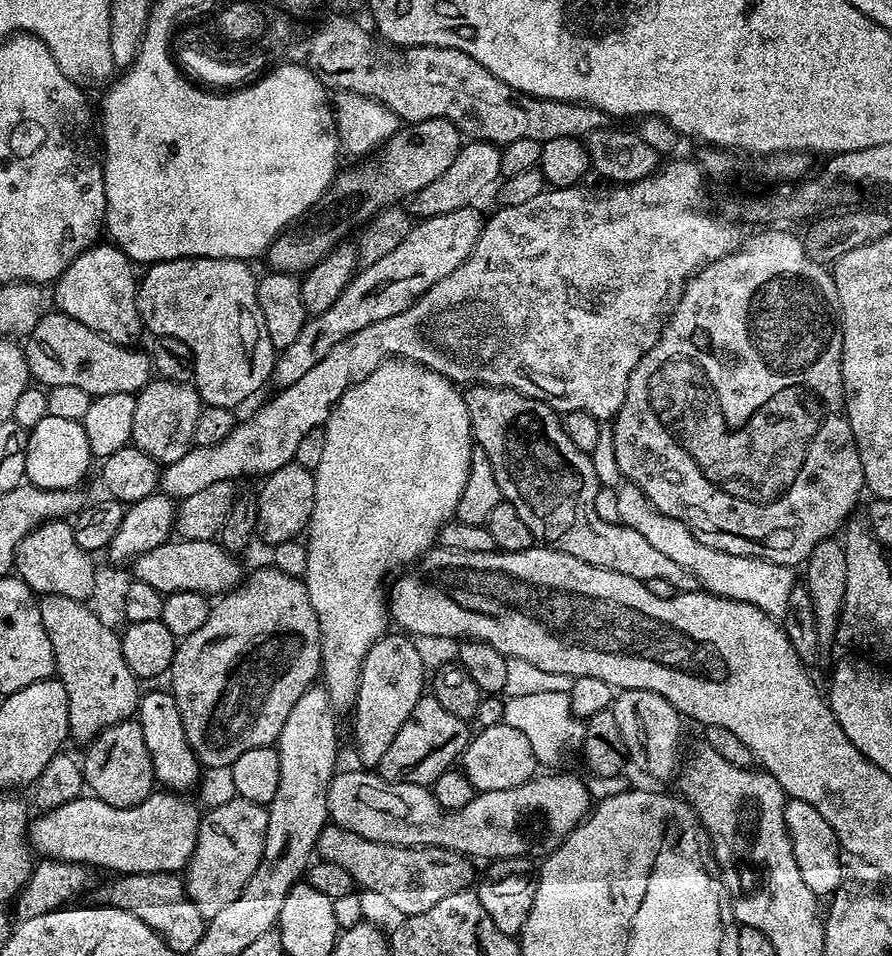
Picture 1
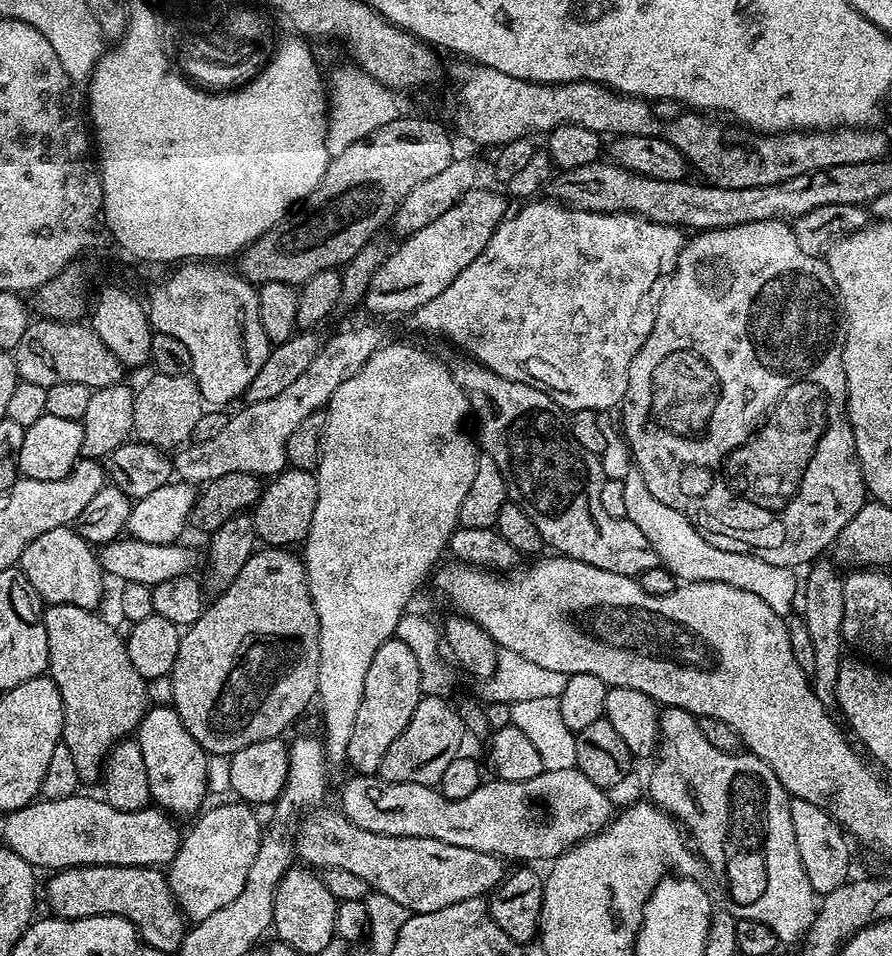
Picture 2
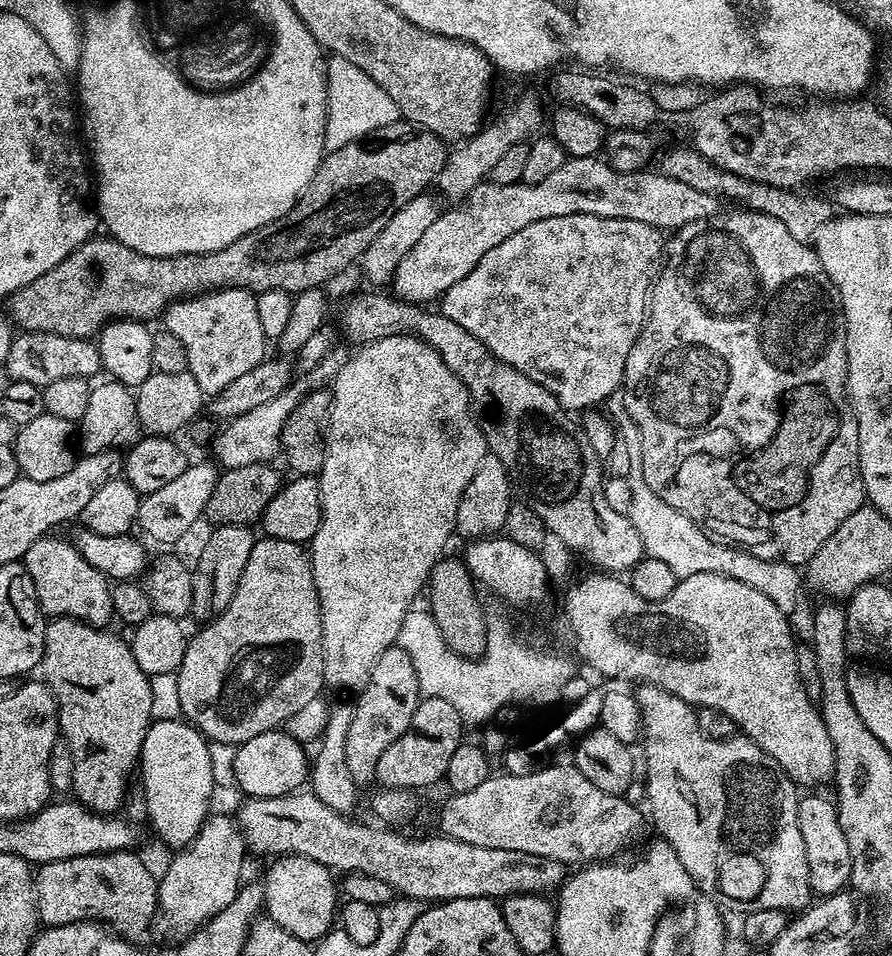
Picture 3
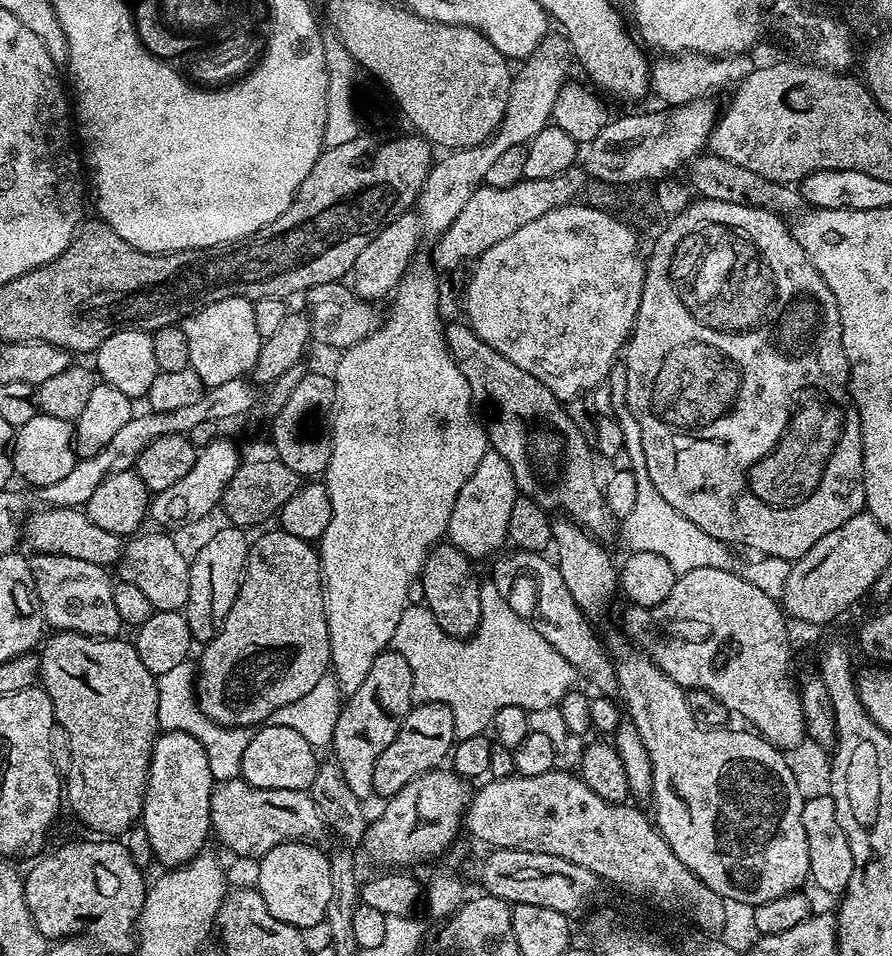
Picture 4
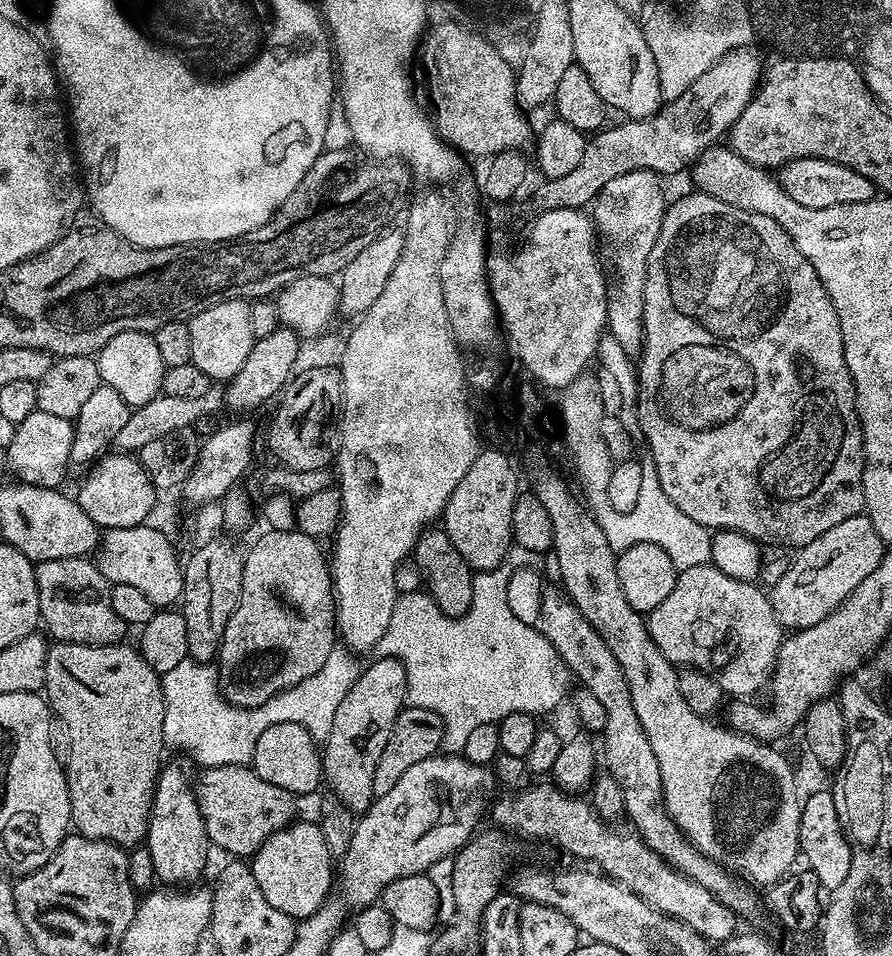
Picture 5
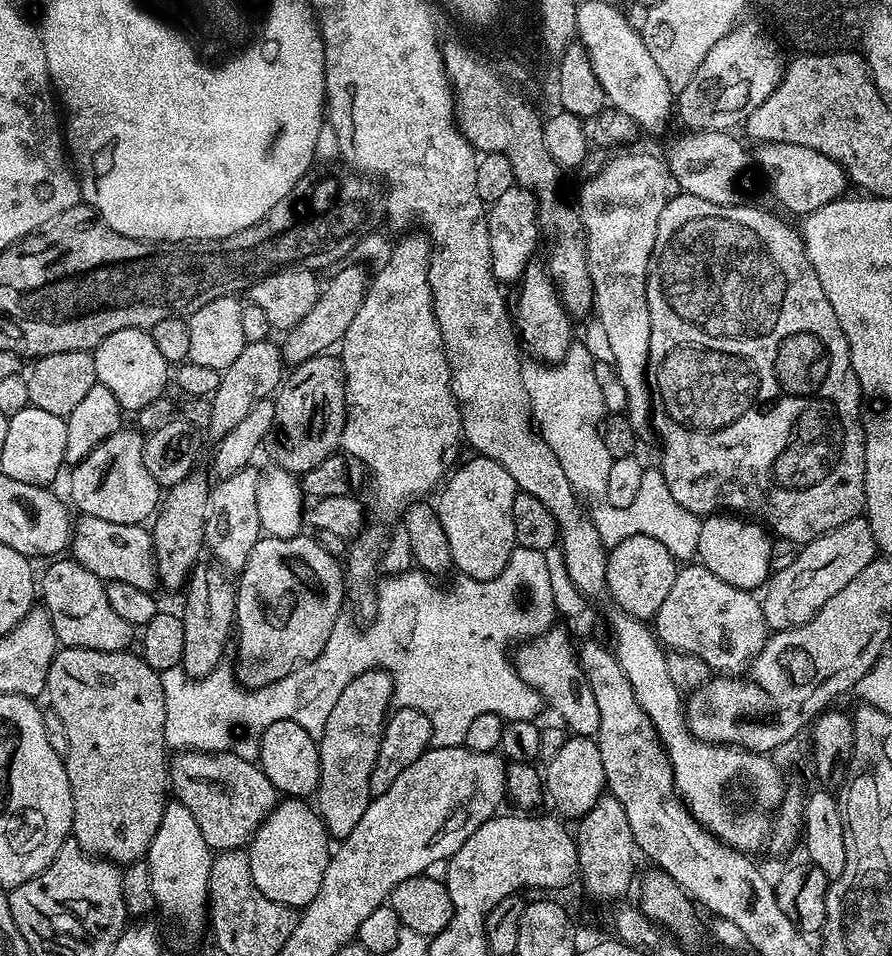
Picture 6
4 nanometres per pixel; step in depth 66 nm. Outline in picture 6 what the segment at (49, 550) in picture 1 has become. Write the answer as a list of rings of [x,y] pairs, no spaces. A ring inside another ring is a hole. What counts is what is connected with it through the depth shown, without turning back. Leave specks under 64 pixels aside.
[[[56,558],[49,564],[52,565],[45,570],[44,577],[42,575],[39,577],[38,588],[42,593],[42,607],[54,626],[57,645],[65,648],[81,648],[82,650],[102,650],[103,652],[129,651],[134,644],[134,626],[130,622],[125,622],[110,607],[110,601],[106,598],[105,581],[90,574],[90,570],[86,570],[77,560],[71,558]]]

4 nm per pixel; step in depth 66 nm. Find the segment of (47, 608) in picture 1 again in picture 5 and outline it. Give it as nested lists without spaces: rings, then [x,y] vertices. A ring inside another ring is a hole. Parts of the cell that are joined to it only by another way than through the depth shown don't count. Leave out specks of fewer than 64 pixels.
[[[128,642],[118,644],[62,644],[53,643],[46,658],[46,674],[44,675],[43,695],[52,709],[55,719],[66,726],[70,738],[70,750],[66,761],[68,774],[68,789],[70,790],[70,810],[72,811],[71,827],[81,836],[92,840],[108,840],[111,844],[129,846],[145,839],[148,834],[148,816],[152,813],[152,799],[156,789],[156,780],[160,776],[162,759],[160,755],[166,752],[162,722],[164,721],[164,685],[161,673],[156,672],[142,658],[142,654]]]

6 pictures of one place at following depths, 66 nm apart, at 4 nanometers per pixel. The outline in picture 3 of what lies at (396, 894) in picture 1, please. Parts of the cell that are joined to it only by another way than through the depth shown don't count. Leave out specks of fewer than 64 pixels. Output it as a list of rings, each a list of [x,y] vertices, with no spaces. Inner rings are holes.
[[[301,790],[292,792],[288,796],[279,796],[278,798],[258,798],[257,800],[248,798],[243,801],[245,804],[240,808],[240,816],[238,815],[238,823],[240,825],[240,833],[244,835],[244,842],[249,853],[257,852],[260,856],[268,856],[267,858],[275,858],[281,854],[289,856],[305,856],[306,858],[314,858],[314,862],[318,862],[322,866],[335,870],[340,874],[349,872],[361,872],[367,876],[380,878],[386,886],[392,888],[393,893],[399,894],[401,897],[415,900],[417,902],[443,902],[445,900],[457,900],[458,898],[478,898],[486,896],[489,898],[503,898],[505,896],[517,896],[519,892],[534,892],[537,894],[548,894],[559,889],[560,885],[566,879],[565,865],[558,861],[547,860],[544,857],[534,857],[526,853],[518,853],[513,850],[496,850],[485,846],[474,846],[468,842],[455,840],[443,834],[435,834],[422,840],[411,840],[408,836],[399,836],[396,832],[387,832],[387,827],[378,826],[380,828],[371,828],[368,824],[359,824],[358,821],[349,819],[343,812],[335,812],[330,806],[326,806],[314,795],[310,790]]]

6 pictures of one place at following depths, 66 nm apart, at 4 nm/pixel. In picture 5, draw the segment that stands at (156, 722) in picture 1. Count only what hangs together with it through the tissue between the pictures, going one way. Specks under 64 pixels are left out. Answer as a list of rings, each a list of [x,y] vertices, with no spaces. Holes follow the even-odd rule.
[[[165,763],[161,767],[152,799],[152,813],[148,816],[147,844],[152,868],[164,883],[161,885],[188,886],[199,881],[196,879],[204,872],[210,845],[193,781],[188,781],[188,772],[180,764]]]

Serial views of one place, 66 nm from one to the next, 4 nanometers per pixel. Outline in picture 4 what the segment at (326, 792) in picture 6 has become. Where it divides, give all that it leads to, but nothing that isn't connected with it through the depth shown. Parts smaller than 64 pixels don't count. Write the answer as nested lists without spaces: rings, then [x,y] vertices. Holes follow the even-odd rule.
[[[385,650],[378,654],[378,658],[374,658],[374,666],[370,666],[370,674],[366,674],[366,682],[362,682],[362,686],[358,686],[358,690],[354,690],[354,694],[343,701],[330,745],[330,752],[336,755],[333,756],[334,763],[342,770],[347,785],[350,790],[354,790],[356,796],[367,798],[373,795],[374,762],[378,762],[378,754],[382,754],[382,750],[394,742],[406,714],[413,706],[410,662],[406,662],[406,658],[402,658],[402,654],[395,650]]]

